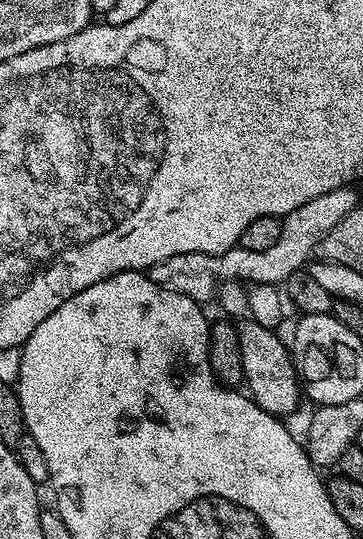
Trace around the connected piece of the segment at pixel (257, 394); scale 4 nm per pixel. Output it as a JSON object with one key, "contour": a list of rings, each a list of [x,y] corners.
{"contour":[[[252,319],[238,328],[240,335],[240,355],[243,358],[244,384],[254,404],[276,417],[285,417],[301,400],[301,383],[293,365],[288,346],[277,337],[277,333]]]}

